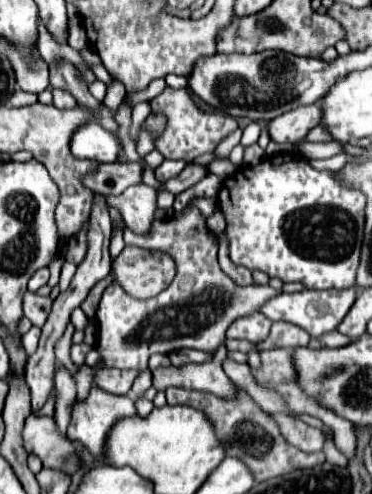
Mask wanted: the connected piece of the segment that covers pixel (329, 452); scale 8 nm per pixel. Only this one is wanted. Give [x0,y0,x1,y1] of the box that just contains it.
[323,441,347,467]

